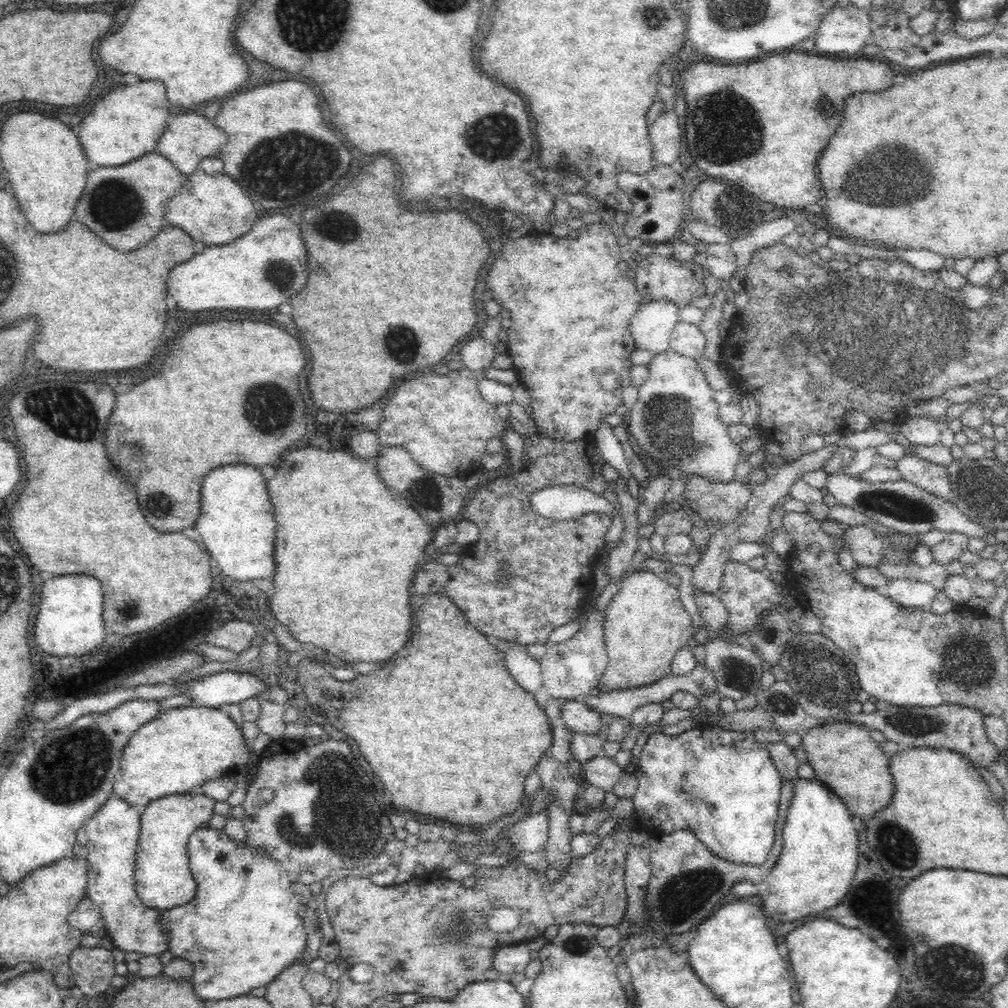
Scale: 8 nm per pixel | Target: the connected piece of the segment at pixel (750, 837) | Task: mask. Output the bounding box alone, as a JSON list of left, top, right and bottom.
[631,726,783,866]

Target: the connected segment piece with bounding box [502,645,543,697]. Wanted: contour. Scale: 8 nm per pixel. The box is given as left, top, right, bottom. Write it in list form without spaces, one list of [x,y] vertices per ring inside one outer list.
[[[516,645],[508,649],[504,656],[505,667],[521,688],[536,697],[543,686],[541,666],[534,657],[526,653],[524,647]]]

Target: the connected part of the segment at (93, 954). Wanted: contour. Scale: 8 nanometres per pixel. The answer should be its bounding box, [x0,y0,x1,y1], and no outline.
[68,947,115,996]

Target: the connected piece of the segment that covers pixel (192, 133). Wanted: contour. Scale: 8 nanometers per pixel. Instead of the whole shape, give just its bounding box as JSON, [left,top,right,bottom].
[156,112,228,175]

